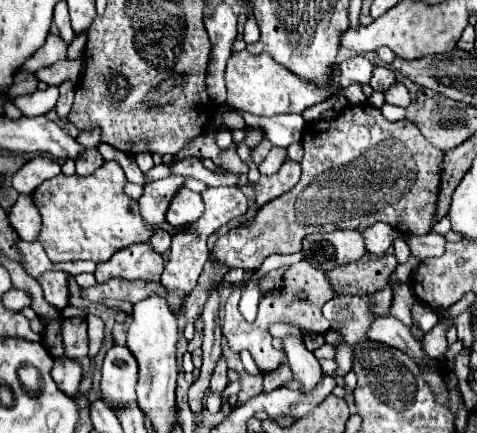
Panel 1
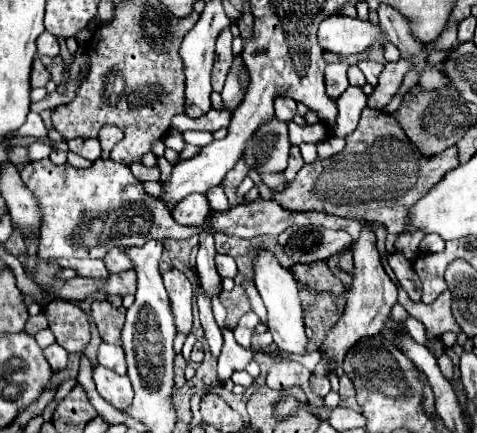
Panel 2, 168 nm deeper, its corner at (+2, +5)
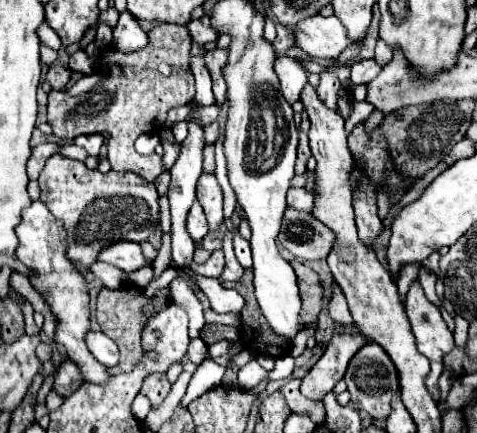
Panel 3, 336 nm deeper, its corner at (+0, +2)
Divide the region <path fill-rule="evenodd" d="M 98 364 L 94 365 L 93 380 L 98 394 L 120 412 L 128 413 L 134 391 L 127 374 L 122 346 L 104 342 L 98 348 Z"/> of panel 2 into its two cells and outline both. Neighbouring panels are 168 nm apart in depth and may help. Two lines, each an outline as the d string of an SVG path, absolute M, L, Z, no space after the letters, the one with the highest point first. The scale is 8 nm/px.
M103 341L98 348L97 358L98 365L101 367L116 372L120 376L127 374L128 367L122 346Z
M94 365L93 380L98 394L120 412L128 413L134 398L131 381L127 375L117 375L100 365Z

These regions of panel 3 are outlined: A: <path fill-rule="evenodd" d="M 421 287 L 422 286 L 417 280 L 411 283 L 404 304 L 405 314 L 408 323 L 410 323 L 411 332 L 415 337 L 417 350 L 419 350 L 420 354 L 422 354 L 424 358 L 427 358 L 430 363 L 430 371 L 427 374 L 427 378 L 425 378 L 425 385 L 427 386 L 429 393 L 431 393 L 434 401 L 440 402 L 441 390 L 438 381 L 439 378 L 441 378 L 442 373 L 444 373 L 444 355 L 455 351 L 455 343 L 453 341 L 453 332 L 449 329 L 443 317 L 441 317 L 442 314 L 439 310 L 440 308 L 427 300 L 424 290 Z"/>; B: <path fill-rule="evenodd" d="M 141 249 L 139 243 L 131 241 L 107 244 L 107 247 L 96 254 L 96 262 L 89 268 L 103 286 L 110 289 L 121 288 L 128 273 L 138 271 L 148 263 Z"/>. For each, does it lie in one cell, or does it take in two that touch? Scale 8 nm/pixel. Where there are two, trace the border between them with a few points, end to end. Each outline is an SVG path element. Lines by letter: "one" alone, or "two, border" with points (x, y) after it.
A: one
B: two, border (96, 262), (109, 262), (127, 273)

